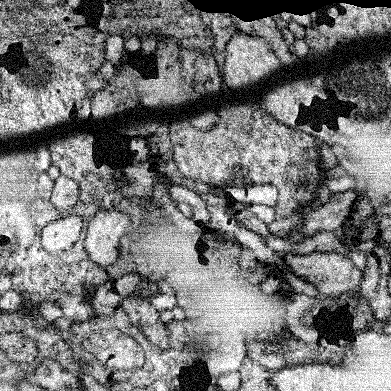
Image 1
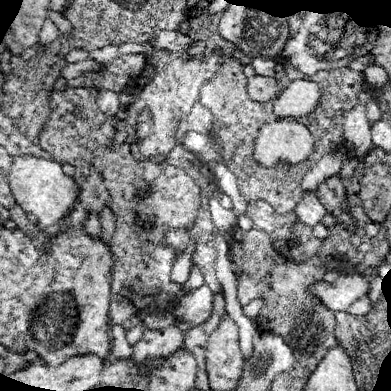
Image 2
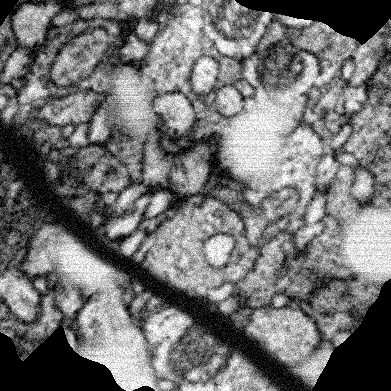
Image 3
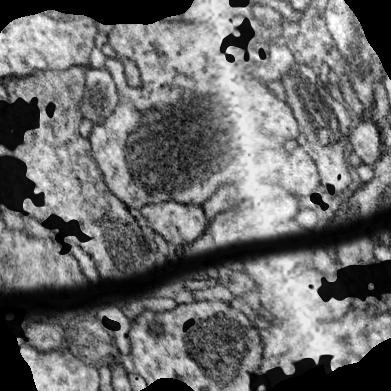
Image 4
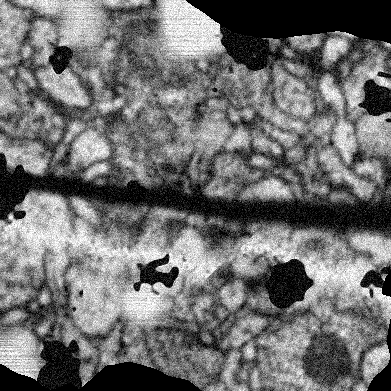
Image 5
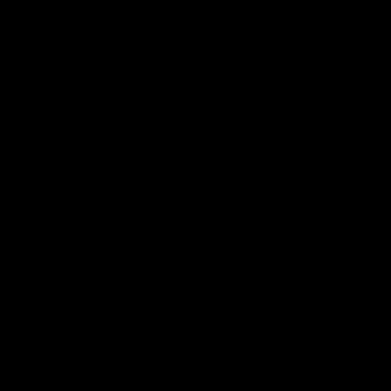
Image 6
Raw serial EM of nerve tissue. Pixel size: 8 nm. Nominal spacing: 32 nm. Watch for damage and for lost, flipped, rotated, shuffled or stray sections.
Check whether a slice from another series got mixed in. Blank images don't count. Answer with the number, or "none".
4

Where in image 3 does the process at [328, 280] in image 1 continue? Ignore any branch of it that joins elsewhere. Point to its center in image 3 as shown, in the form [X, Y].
[48, 247]

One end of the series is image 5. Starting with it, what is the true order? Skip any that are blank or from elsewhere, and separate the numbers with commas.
5, 2, 1, 3

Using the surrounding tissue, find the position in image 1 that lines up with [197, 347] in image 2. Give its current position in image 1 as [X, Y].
[331, 243]

